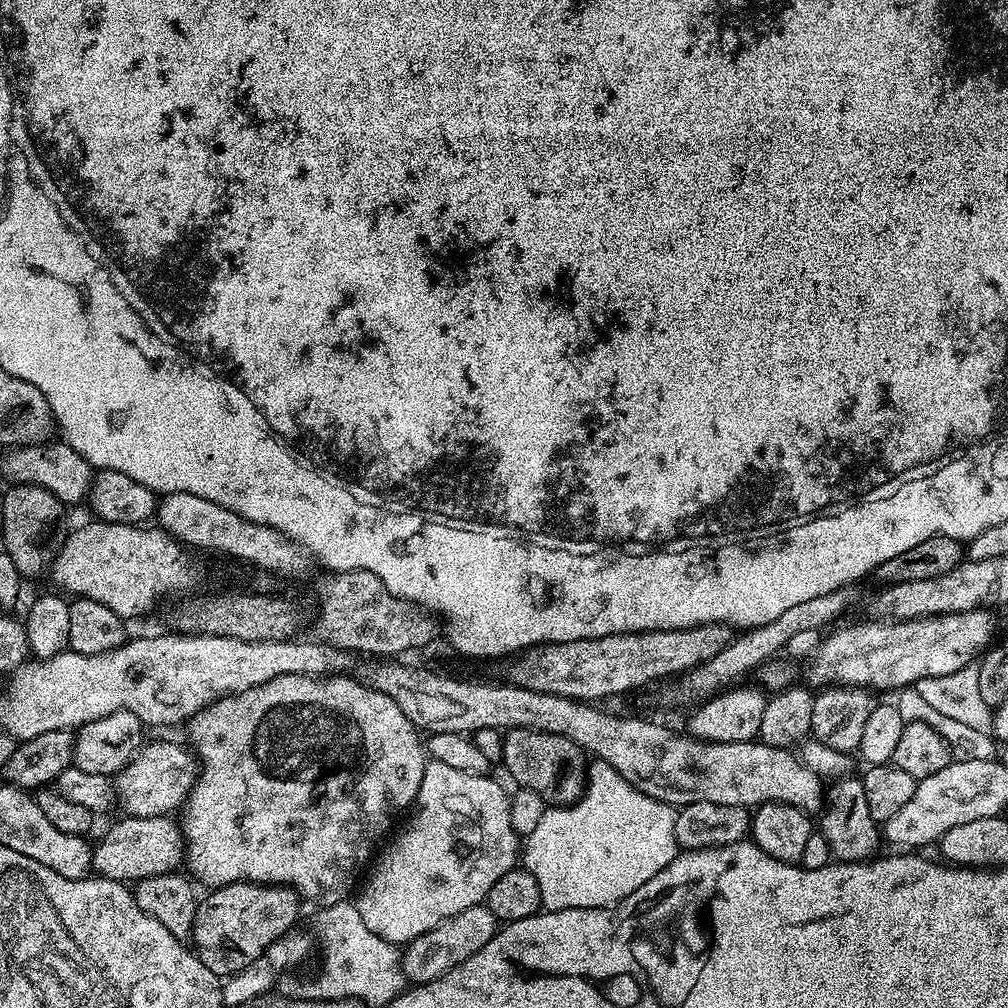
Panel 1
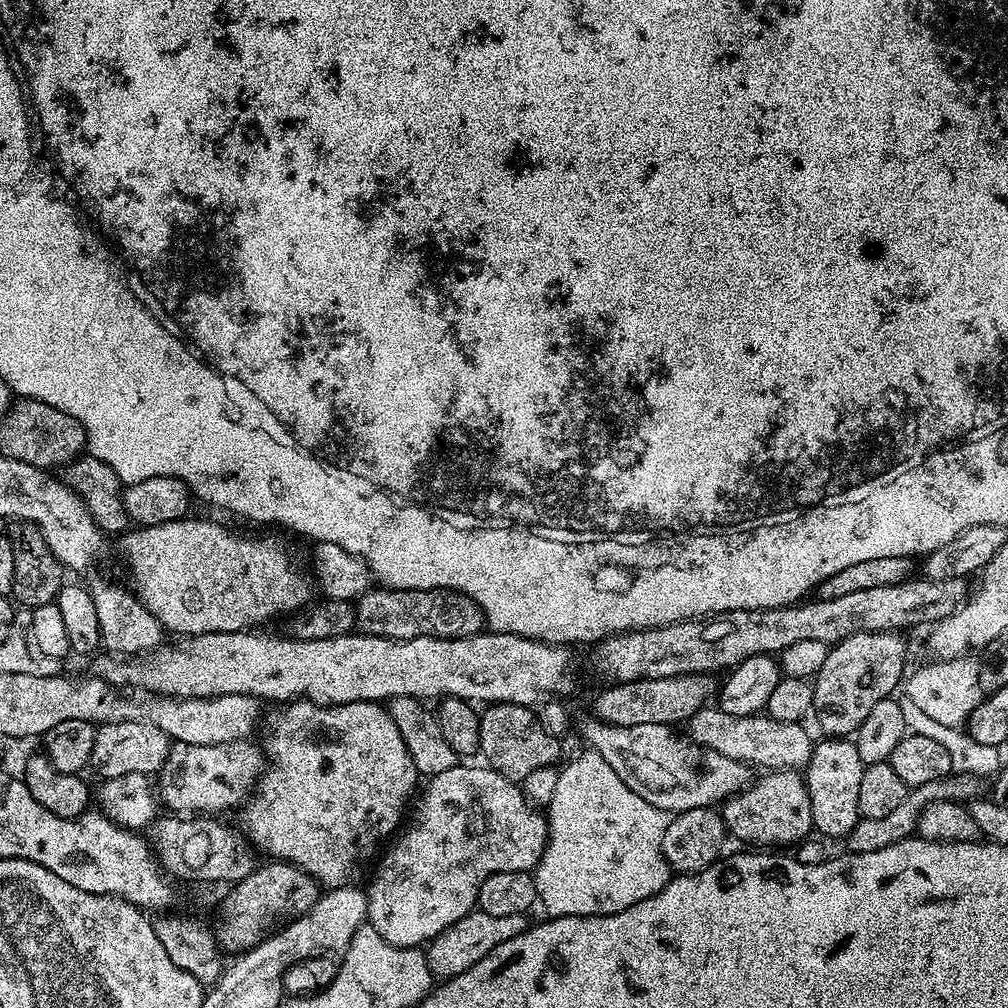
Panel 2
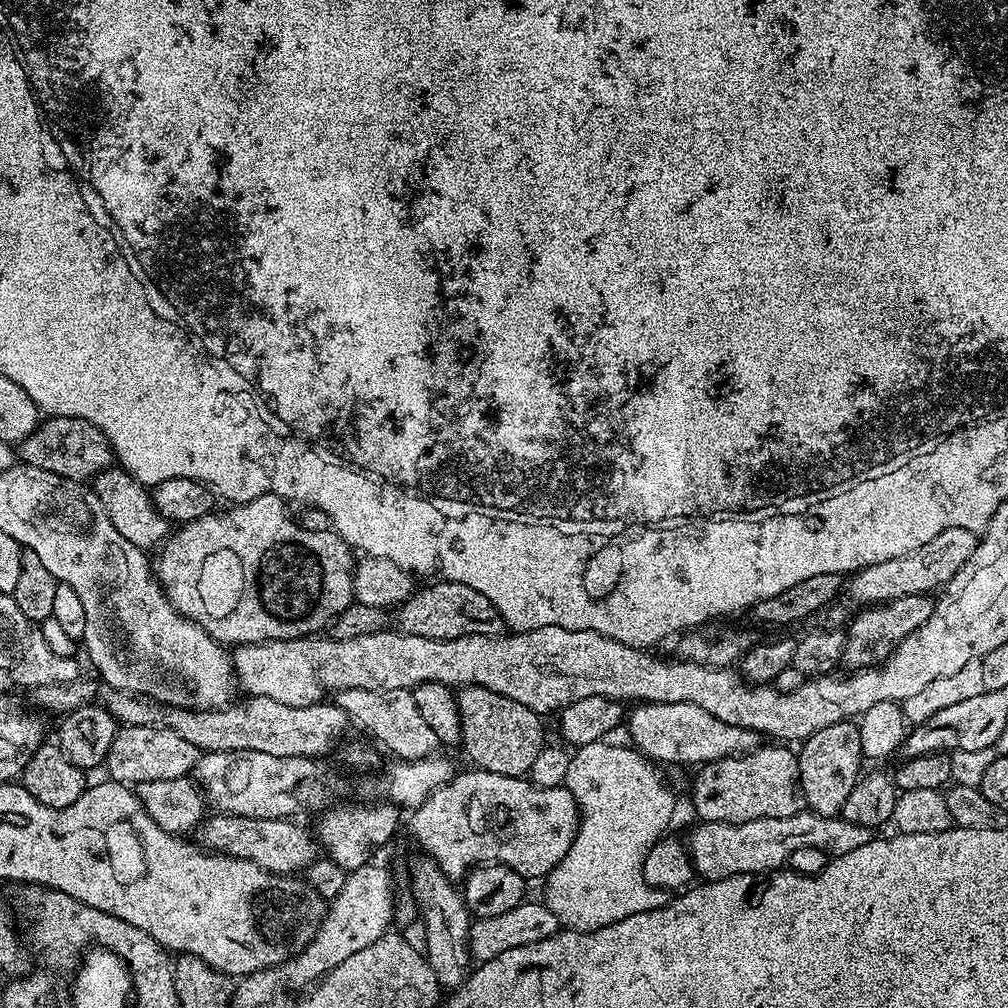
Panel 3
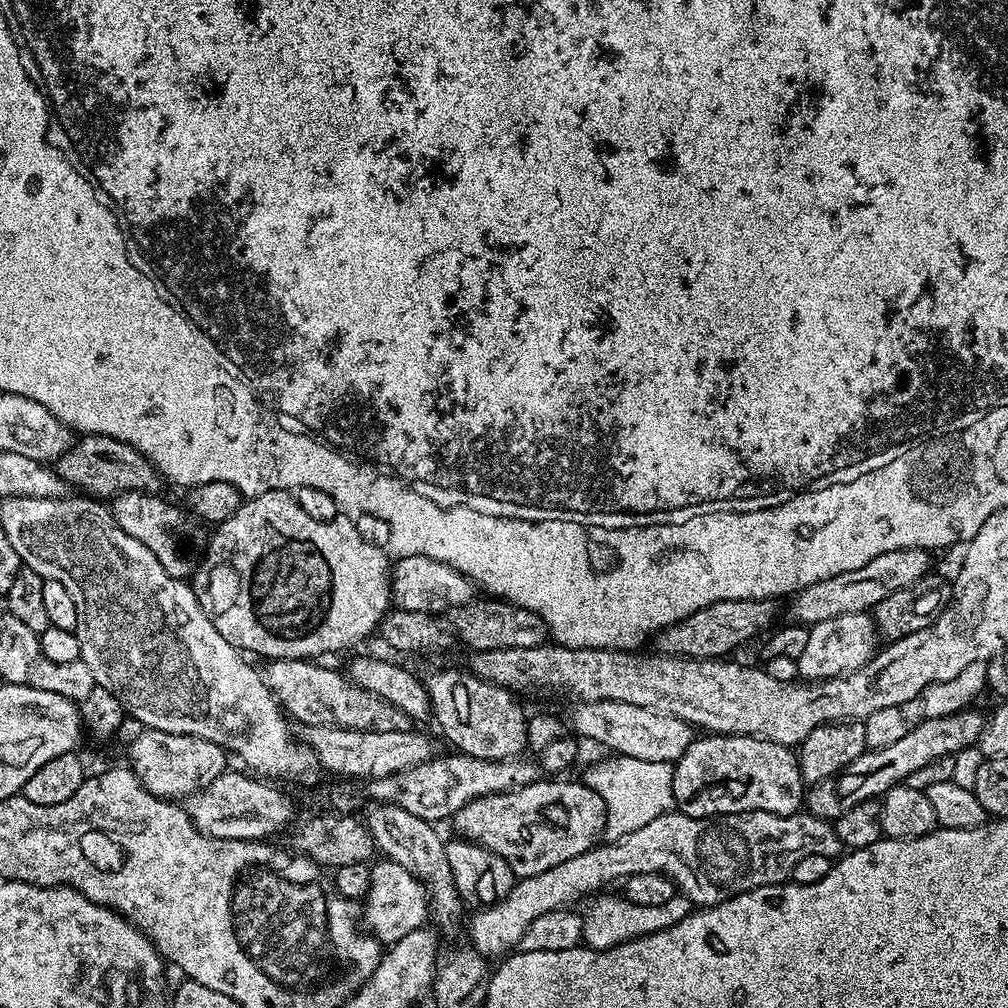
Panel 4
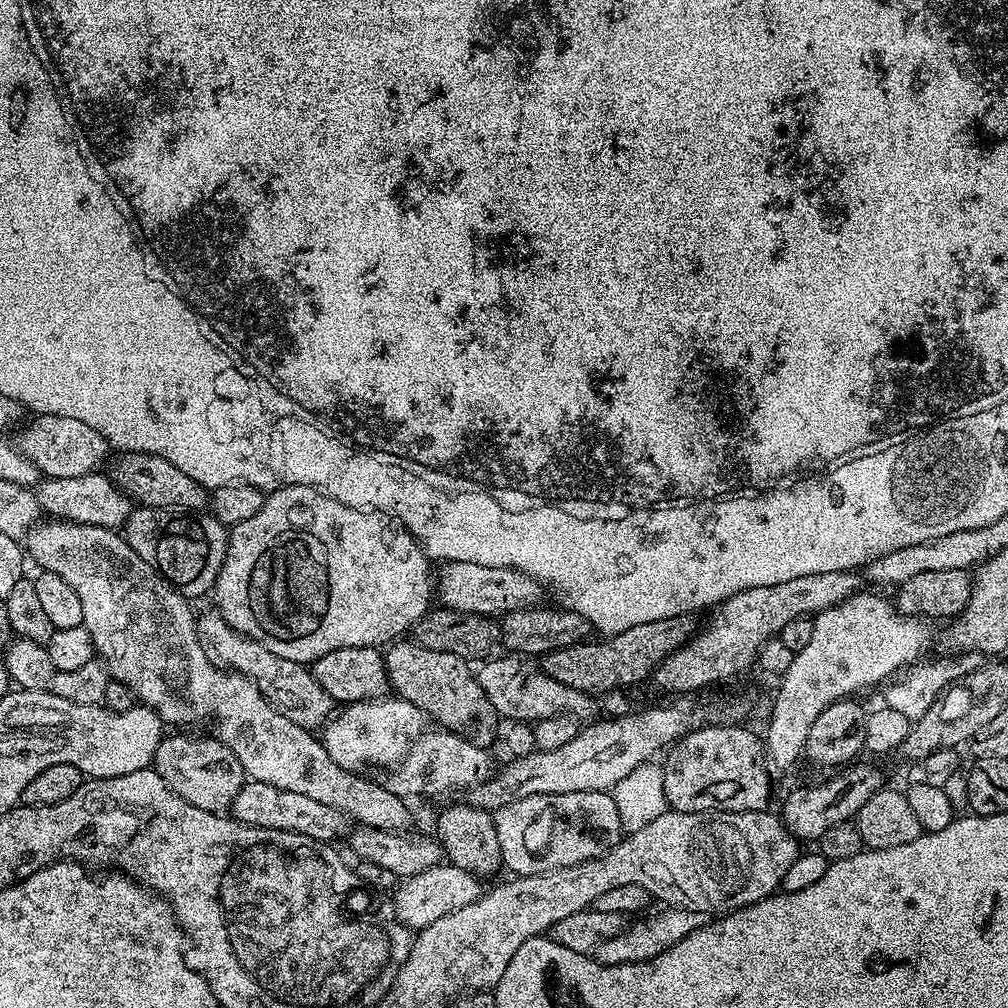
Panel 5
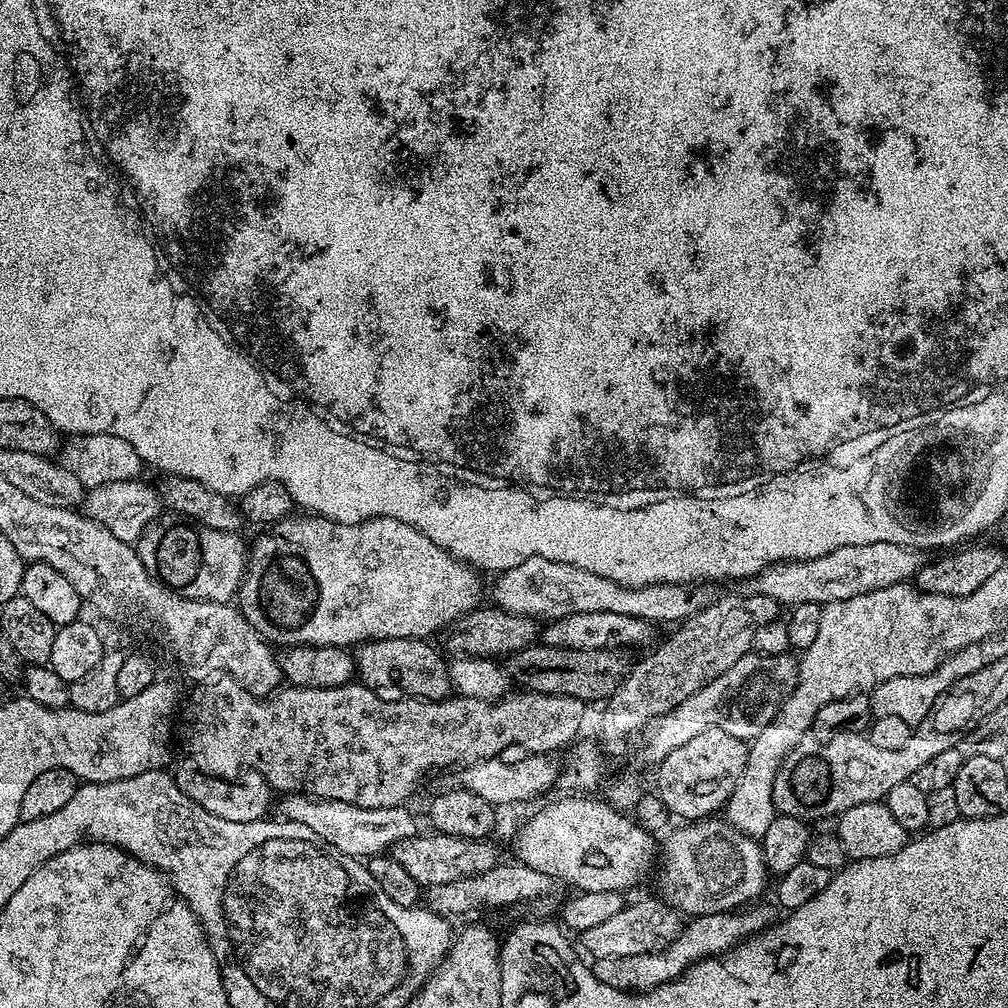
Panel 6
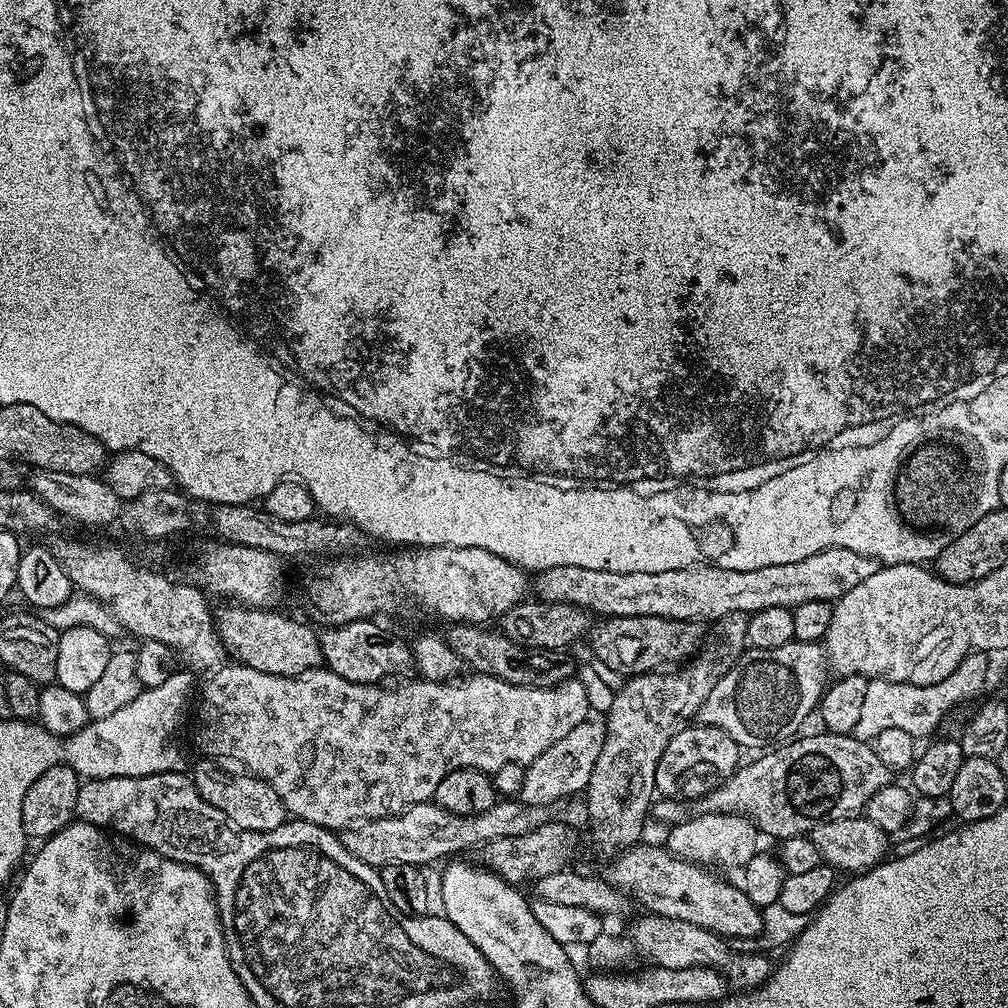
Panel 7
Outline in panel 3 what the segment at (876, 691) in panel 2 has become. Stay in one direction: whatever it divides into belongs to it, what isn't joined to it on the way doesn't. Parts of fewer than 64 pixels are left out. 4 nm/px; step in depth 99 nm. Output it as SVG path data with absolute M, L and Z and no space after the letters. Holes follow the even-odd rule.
M921 594L919 596L907 596L897 600L887 600L885 604L865 607L863 610L851 617L846 628L846 639L844 642L844 655L842 657L843 667L848 670L859 670L861 668L874 668L884 663L892 651L896 649L901 640L905 640L930 614L934 614L936 600L931 595Z

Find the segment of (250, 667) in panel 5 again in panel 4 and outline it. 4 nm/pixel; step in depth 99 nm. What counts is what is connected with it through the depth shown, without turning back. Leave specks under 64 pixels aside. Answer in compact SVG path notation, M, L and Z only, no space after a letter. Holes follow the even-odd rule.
M269 660L263 665L262 675L268 684L276 703L289 717L295 718L302 726L325 724L335 728L360 728L363 732L407 732L410 728L410 719L398 708L384 701L378 694L370 690L359 688L358 685L346 682L345 677L339 676L332 668L327 668L324 662L312 660Z

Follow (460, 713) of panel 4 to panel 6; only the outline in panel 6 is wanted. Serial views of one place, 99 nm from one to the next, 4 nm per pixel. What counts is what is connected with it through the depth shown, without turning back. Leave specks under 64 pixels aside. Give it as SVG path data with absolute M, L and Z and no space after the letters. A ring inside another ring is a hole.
M424 638L366 640L354 652L355 675L359 683L370 689L376 696L399 694L404 698L443 700L453 691L449 661L435 647L432 649L428 644L431 643Z

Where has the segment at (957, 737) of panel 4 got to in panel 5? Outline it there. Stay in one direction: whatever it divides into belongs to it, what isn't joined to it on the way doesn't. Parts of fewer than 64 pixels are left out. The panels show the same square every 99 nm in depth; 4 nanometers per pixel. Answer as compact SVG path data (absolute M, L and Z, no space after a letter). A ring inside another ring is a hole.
M860 764L845 767L837 774L833 780L828 780L825 784L818 784L814 788L796 788L784 800L784 812L782 819L789 832L801 842L819 841L826 830L839 823L846 823L856 817L870 802L879 788L885 787L884 776L872 764Z

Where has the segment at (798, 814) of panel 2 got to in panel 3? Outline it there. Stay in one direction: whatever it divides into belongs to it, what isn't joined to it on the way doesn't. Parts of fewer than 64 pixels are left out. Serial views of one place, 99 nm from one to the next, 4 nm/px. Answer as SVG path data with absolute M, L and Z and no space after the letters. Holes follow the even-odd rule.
M759 746L742 756L705 763L692 784L692 804L704 822L741 824L758 818L790 818L805 811L800 761L788 746Z

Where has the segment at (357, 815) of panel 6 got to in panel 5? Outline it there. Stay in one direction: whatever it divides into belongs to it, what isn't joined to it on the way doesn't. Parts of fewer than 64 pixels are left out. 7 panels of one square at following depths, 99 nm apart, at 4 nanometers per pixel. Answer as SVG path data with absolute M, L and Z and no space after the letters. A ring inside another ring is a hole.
M257 780L245 783L234 798L230 812L242 824L266 830L290 830L294 834L306 834L306 838L325 842L336 842L336 839L344 831L345 835L350 828L348 817L334 806L326 806L314 798L306 798L306 794L278 790L278 786L270 786Z

